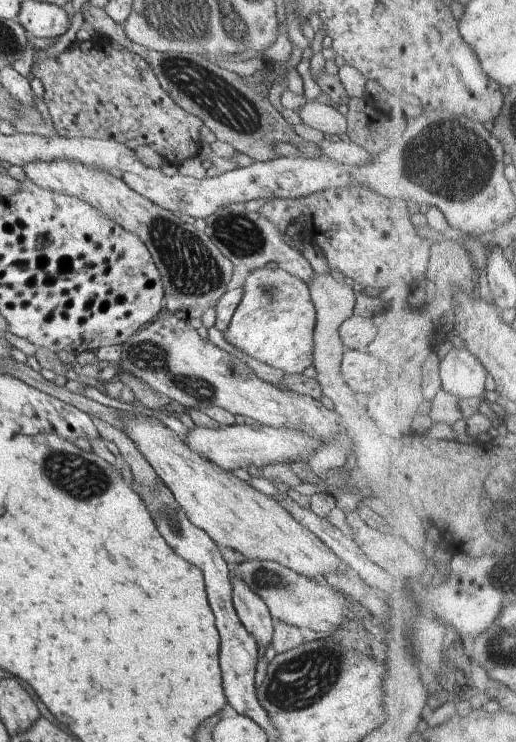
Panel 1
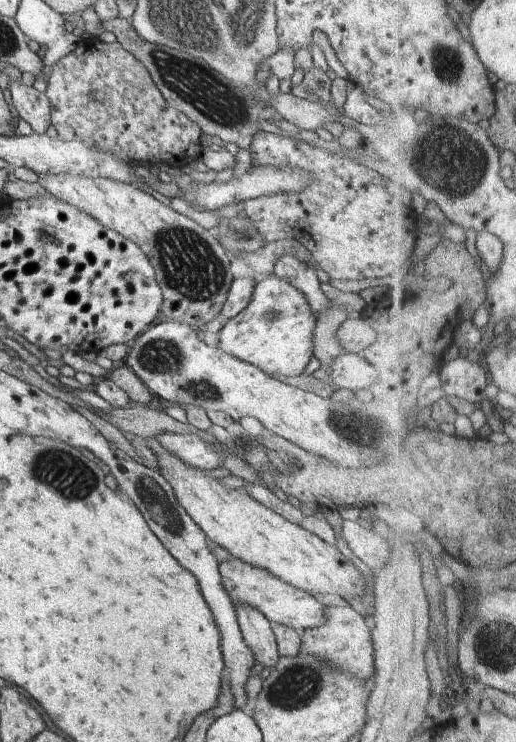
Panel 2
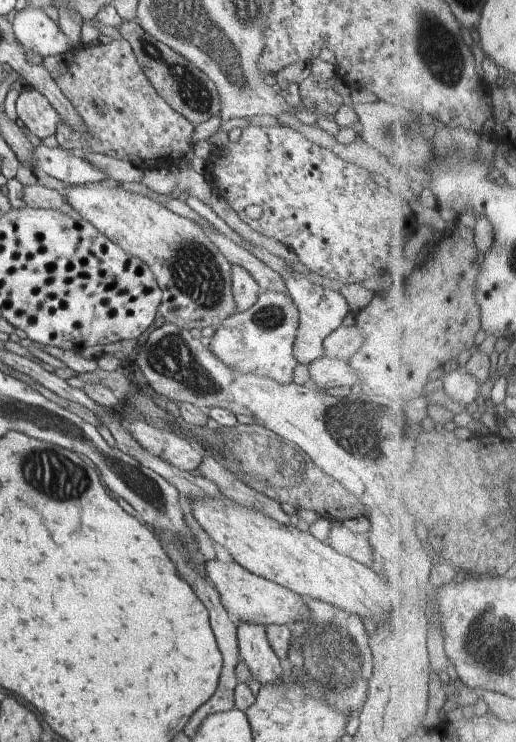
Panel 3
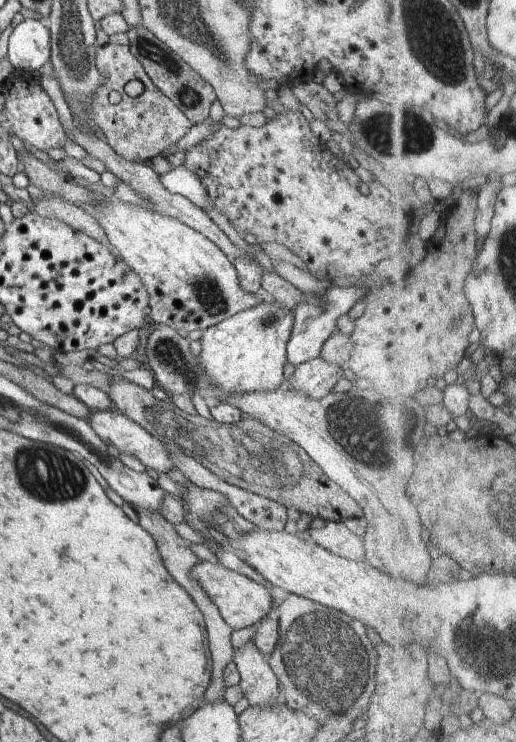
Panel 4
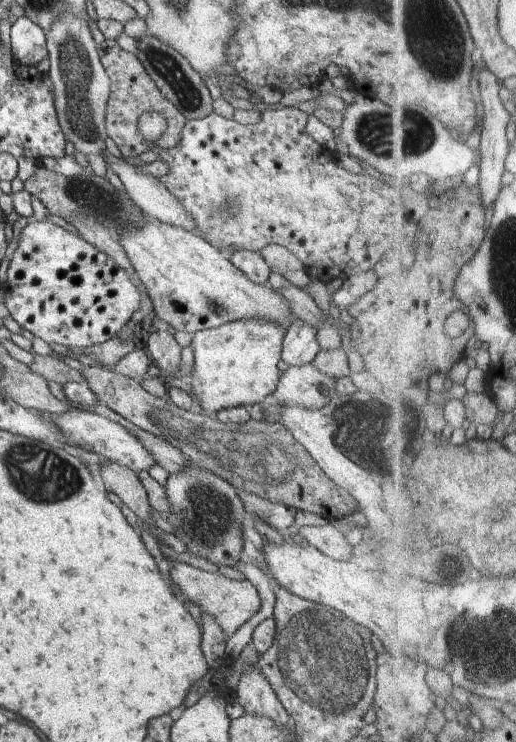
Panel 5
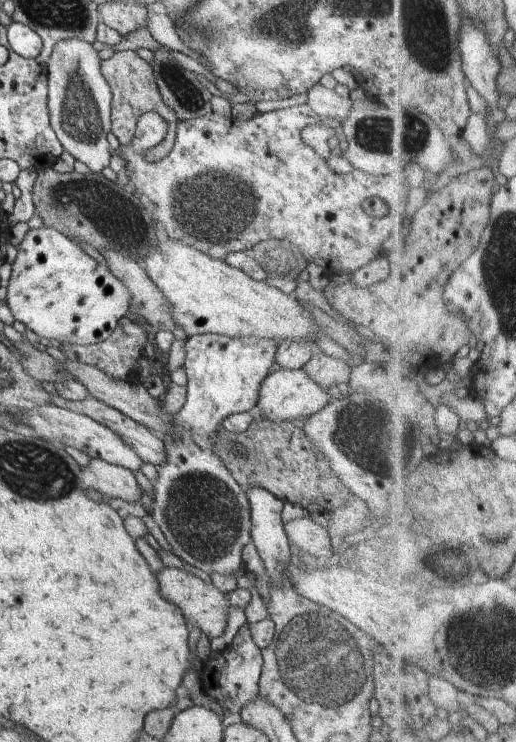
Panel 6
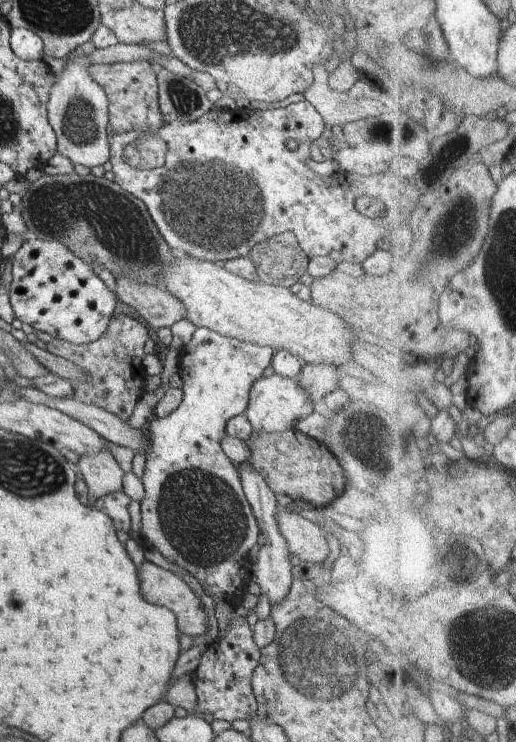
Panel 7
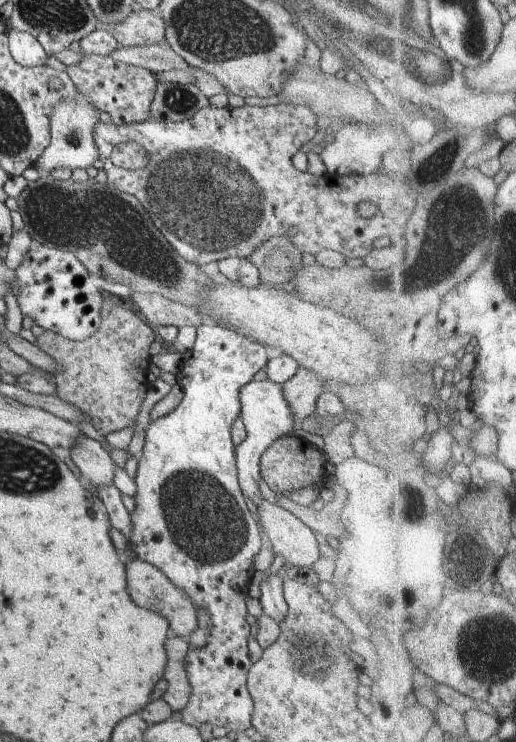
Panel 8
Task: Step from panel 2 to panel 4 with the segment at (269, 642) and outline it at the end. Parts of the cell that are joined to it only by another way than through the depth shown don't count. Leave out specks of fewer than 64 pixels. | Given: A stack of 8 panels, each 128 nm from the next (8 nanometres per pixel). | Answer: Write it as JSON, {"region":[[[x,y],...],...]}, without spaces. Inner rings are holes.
{"region":[[[249,641],[248,644],[240,646],[233,654],[233,662],[240,674],[240,689],[248,699],[249,704],[252,706],[278,706],[281,704],[277,674],[274,674],[268,658],[256,648],[254,642]]]}

